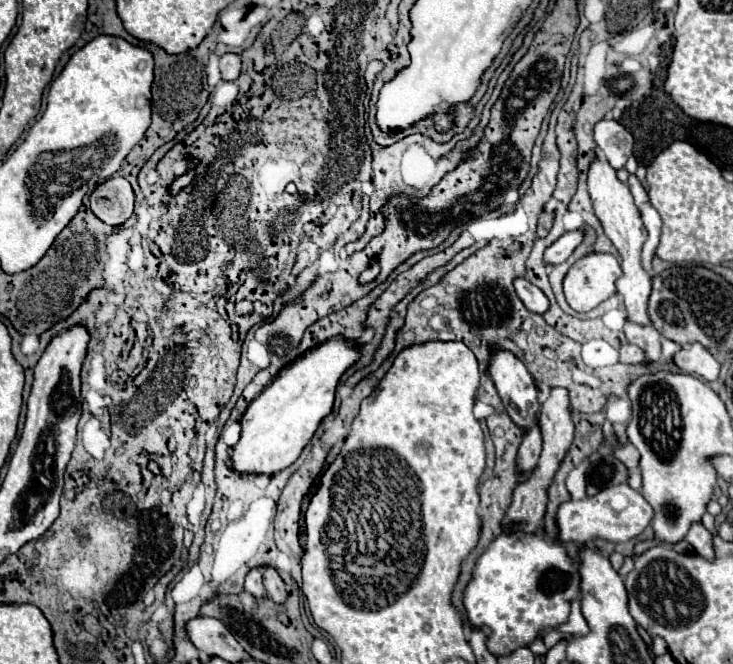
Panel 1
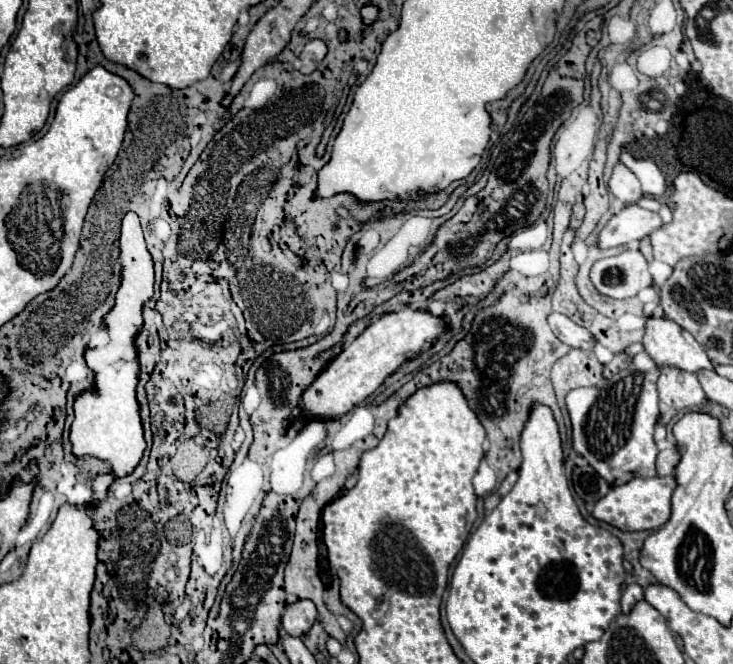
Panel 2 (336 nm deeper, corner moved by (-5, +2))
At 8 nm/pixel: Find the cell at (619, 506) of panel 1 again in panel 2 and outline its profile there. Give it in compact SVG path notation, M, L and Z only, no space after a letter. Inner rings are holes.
M637 477L621 487L613 487L601 501L595 503L593 517L605 521L613 527L623 531L645 531L645 529L659 529L671 517L671 495L677 487L673 477Z

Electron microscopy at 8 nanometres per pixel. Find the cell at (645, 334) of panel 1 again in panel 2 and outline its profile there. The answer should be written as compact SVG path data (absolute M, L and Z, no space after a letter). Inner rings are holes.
M661 369L657 381L659 399L679 411L697 409L707 403L707 397L693 373L677 373L677 369Z

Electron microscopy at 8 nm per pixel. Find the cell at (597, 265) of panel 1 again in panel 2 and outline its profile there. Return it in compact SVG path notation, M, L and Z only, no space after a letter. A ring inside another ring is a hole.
M625 251L597 261L591 269L591 281L603 295L613 299L633 297L653 283L641 251Z

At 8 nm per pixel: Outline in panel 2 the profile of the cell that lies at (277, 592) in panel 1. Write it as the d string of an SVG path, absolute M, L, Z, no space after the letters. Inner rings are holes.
M297 601L289 607L285 607L283 619L281 619L281 629L283 633L291 635L291 637L301 637L305 635L313 623L317 621L317 609L313 605L313 601Z

